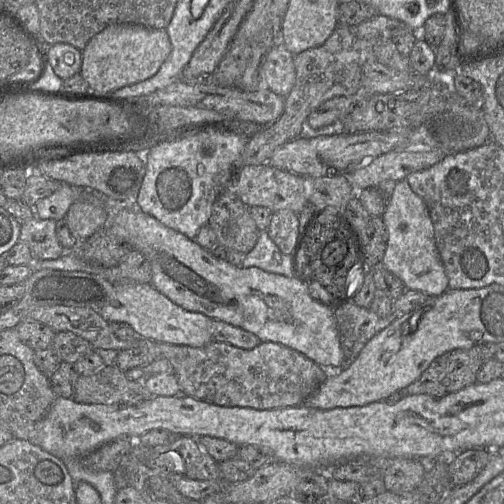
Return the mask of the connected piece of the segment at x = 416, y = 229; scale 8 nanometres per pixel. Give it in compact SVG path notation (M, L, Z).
M406 179L396 183L381 217L388 233L382 259L384 267L398 276L406 289L420 291L430 297L445 293L449 289L449 279L435 243L429 209L422 198L413 192Z

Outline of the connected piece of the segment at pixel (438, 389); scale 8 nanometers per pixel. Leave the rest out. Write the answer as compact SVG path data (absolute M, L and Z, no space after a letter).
M478 346L454 349L436 357L421 376L404 389L408 395L445 396L477 382L484 359Z

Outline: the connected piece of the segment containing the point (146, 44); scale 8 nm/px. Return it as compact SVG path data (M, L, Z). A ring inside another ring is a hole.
M117 23L108 25L93 36L81 51L80 74L96 94L110 95L115 90L154 76L171 52L171 42L165 28Z

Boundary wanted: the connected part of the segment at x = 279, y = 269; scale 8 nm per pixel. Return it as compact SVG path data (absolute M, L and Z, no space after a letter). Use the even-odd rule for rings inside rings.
M266 230L258 233L254 248L244 255L242 268L258 267L266 272L292 276L290 256L283 253Z

